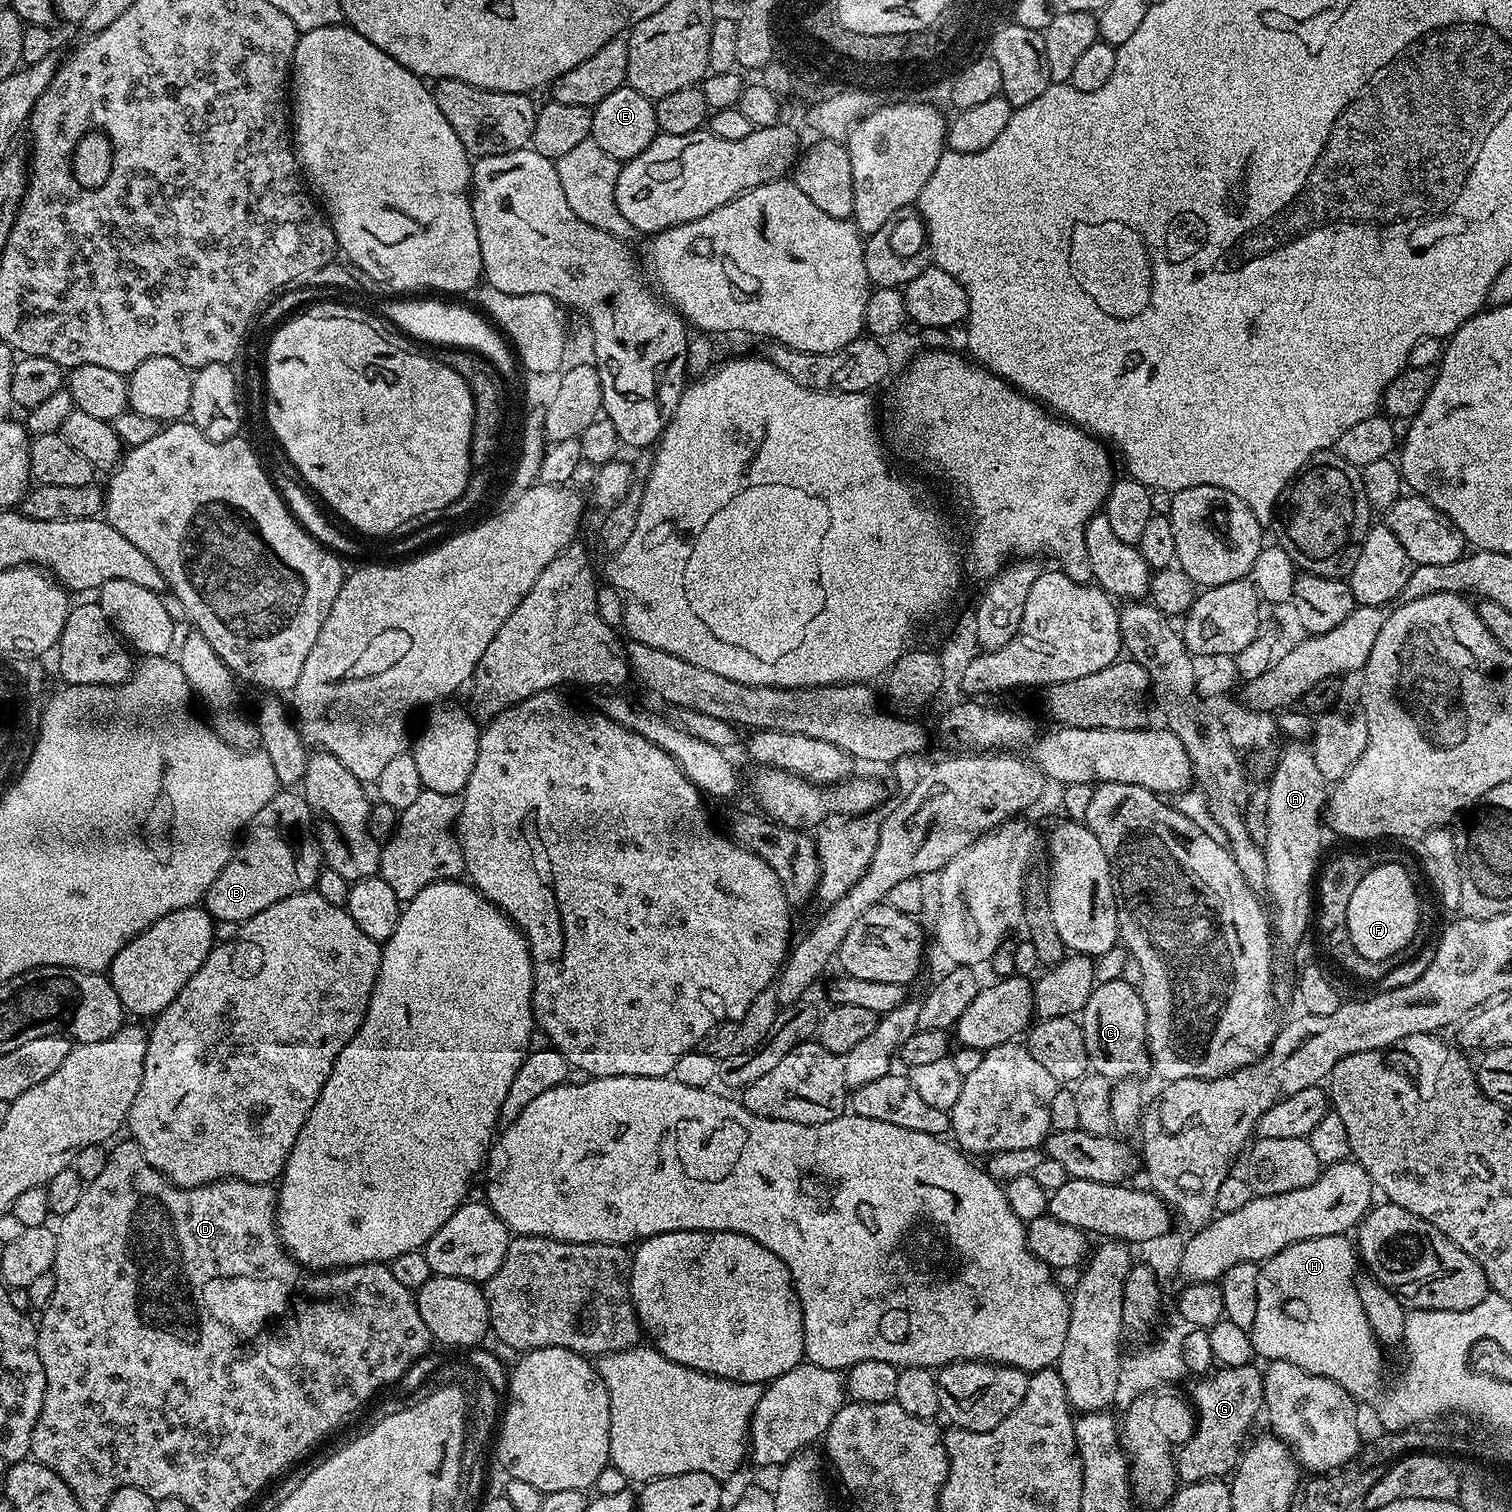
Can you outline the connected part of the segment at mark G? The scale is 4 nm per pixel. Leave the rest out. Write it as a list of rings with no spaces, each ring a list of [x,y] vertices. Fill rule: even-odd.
[[[1249,1362],[1220,1366],[1197,1379],[1200,1381],[1193,1386],[1192,1394],[1190,1393],[1191,1405],[1196,1411],[1196,1428],[1192,1431],[1192,1437],[1185,1444],[1179,1445],[1175,1453],[1176,1474],[1181,1485],[1227,1477],[1239,1464],[1242,1445],[1245,1443],[1244,1435],[1255,1422],[1256,1411],[1259,1413],[1264,1407],[1264,1373],[1254,1365],[1255,1363]]]

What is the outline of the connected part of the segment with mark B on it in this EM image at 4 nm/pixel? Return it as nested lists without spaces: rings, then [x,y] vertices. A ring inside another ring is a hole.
[[[296,790],[277,791],[276,796],[254,814],[222,874],[214,878],[204,895],[203,907],[208,909],[213,921],[243,922],[266,910],[266,906],[282,902],[282,898],[315,889],[322,863],[320,848],[312,833],[312,816],[313,809]]]

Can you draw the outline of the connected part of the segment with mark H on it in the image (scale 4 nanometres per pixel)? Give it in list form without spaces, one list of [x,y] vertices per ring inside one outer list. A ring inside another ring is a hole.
[[[1347,1235],[1338,1236],[1318,1236],[1313,1240],[1297,1240],[1295,1244],[1291,1244],[1289,1248],[1284,1248],[1278,1254],[1274,1254],[1269,1260],[1263,1261],[1260,1277],[1258,1278],[1258,1314],[1254,1318],[1250,1329],[1252,1337],[1252,1346],[1257,1357],[1268,1356],[1269,1361],[1273,1360],[1289,1360],[1294,1362],[1294,1366],[1298,1366],[1307,1372],[1313,1372],[1319,1376],[1330,1378],[1334,1382],[1338,1382],[1348,1391],[1353,1398],[1361,1398],[1372,1400],[1376,1396],[1376,1391],[1380,1388],[1380,1371],[1384,1368],[1384,1360],[1380,1357],[1382,1344],[1376,1339],[1375,1333],[1372,1331],[1370,1322],[1366,1318],[1366,1310],[1362,1310],[1362,1298],[1358,1298],[1358,1290],[1356,1289],[1357,1269],[1352,1269],[1352,1256],[1354,1260],[1354,1248],[1348,1245]]]

